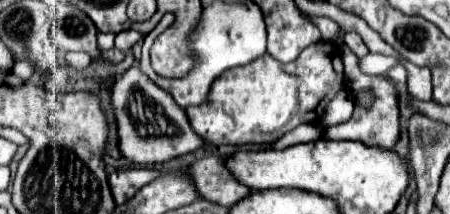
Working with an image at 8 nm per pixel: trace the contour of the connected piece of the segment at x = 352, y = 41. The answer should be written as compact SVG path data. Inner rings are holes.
M348 32L348 36L344 36L344 44L358 56L358 58L362 58L362 56L366 56L368 54L368 48L366 48L366 44L362 42L362 38L360 38L360 34L356 34L356 32Z

